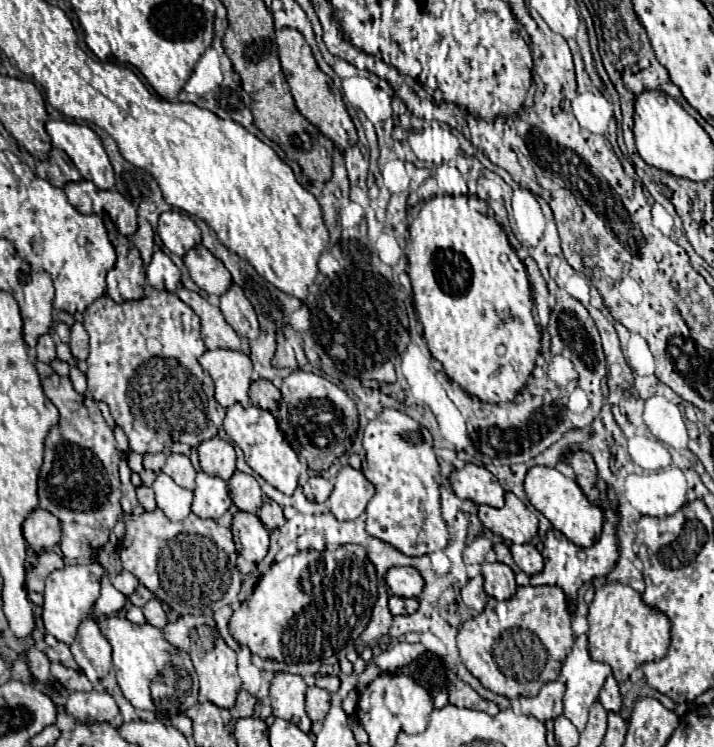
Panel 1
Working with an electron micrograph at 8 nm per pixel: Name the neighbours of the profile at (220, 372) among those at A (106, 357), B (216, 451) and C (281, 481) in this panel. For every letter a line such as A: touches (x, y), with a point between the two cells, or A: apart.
A: touches (199, 361)
B: apart
C: touches (240, 404)

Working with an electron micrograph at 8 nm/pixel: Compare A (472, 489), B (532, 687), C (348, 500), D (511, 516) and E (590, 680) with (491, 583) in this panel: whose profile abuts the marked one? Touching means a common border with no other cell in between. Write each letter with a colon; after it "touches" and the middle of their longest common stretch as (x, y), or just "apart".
A: apart
B: touches (504, 599)
C: apart
D: apart
E: apart

